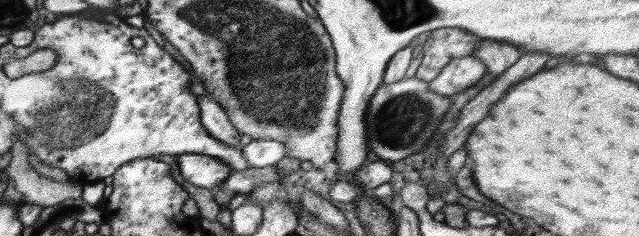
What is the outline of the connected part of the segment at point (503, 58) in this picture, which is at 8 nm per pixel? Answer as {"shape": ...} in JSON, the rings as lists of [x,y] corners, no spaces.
{"shape":[[[483,39],[478,45],[478,49],[474,49],[472,55],[486,64],[486,69],[492,77],[498,77],[510,65],[514,65],[522,54],[518,45],[506,43],[506,41],[497,41]]]}

